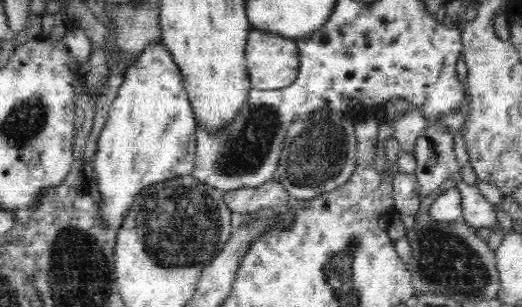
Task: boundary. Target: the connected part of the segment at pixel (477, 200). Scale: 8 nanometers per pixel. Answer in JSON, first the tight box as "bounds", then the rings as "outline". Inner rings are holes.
{"bounds":[455,180,498,227],"outline":[[[458,180],[455,186],[461,196],[463,219],[468,226],[493,227],[497,224],[496,212],[498,206],[492,205],[474,185],[468,185]]]}

